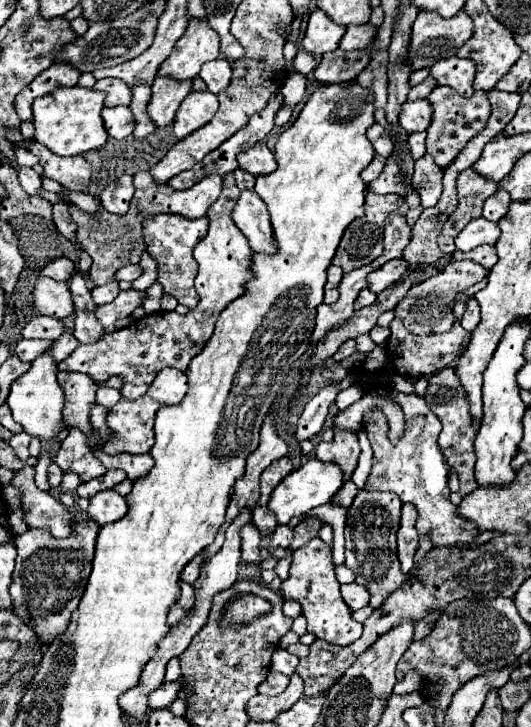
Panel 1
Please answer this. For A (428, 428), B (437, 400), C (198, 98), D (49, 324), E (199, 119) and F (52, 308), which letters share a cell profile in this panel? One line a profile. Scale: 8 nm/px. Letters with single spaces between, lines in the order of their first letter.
A
B
C E
D
F

